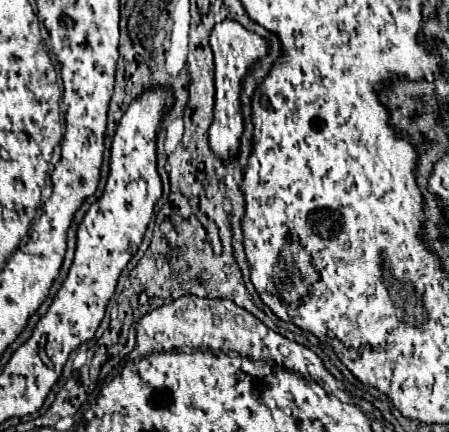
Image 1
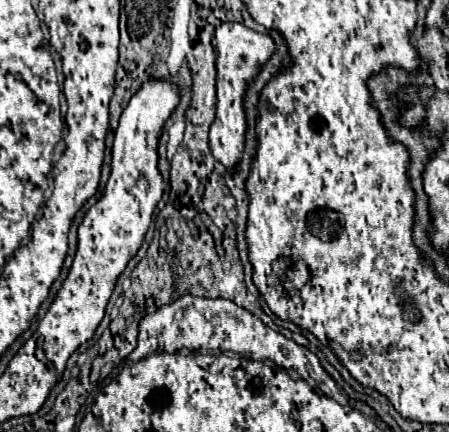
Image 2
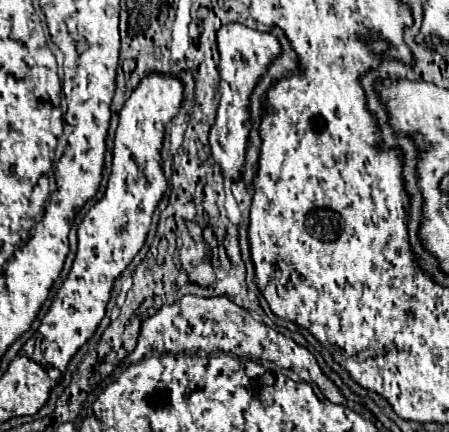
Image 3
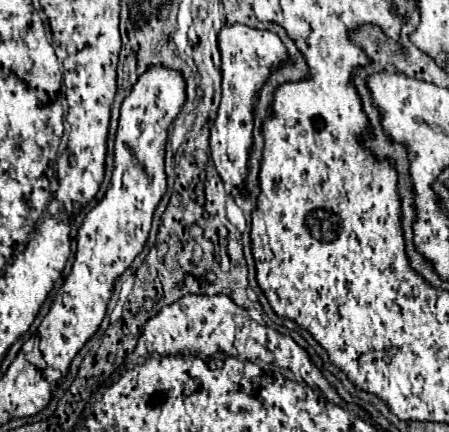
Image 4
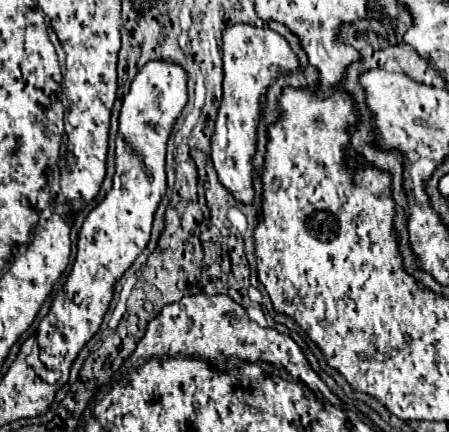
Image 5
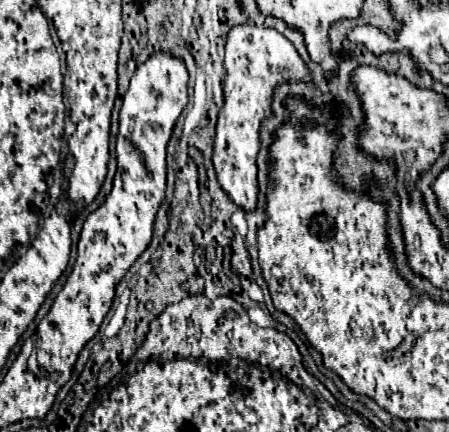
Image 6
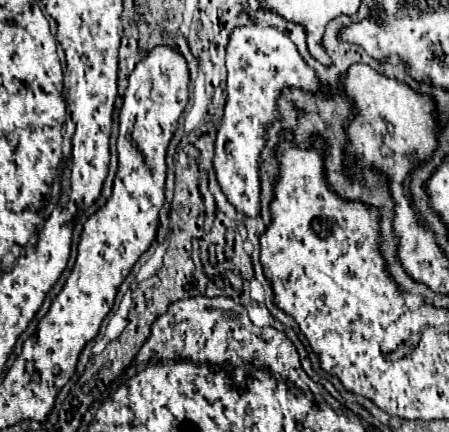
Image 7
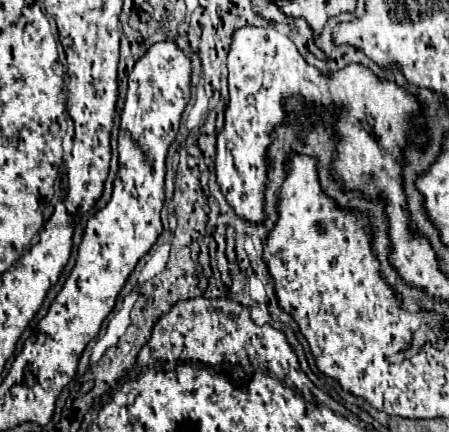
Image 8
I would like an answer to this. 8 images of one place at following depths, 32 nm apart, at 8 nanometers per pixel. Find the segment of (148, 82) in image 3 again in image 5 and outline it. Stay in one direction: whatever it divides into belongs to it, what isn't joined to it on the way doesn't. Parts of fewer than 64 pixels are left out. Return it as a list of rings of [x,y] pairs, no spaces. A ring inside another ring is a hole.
[[[148,62],[124,96],[116,136],[116,172],[112,190],[86,216],[78,234],[78,254],[72,272],[64,288],[56,294],[50,312],[38,326],[40,360],[46,368],[62,372],[60,382],[68,380],[74,358],[98,332],[112,300],[116,280],[122,278],[150,240],[154,212],[166,192],[166,142],[186,100],[186,72],[168,62]]]

